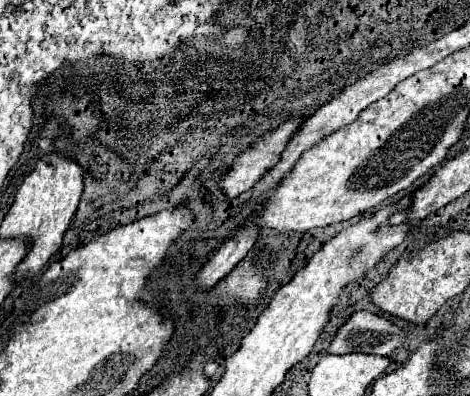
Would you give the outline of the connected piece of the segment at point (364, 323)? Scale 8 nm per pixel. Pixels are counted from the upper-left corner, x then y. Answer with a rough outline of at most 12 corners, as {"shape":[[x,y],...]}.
{"shape":[[356,312],[330,354],[390,356],[408,330],[374,312]]}

